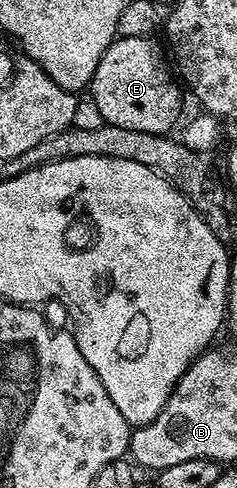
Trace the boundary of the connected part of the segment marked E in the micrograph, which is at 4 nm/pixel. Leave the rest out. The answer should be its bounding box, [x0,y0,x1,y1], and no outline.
[87,37,183,135]

